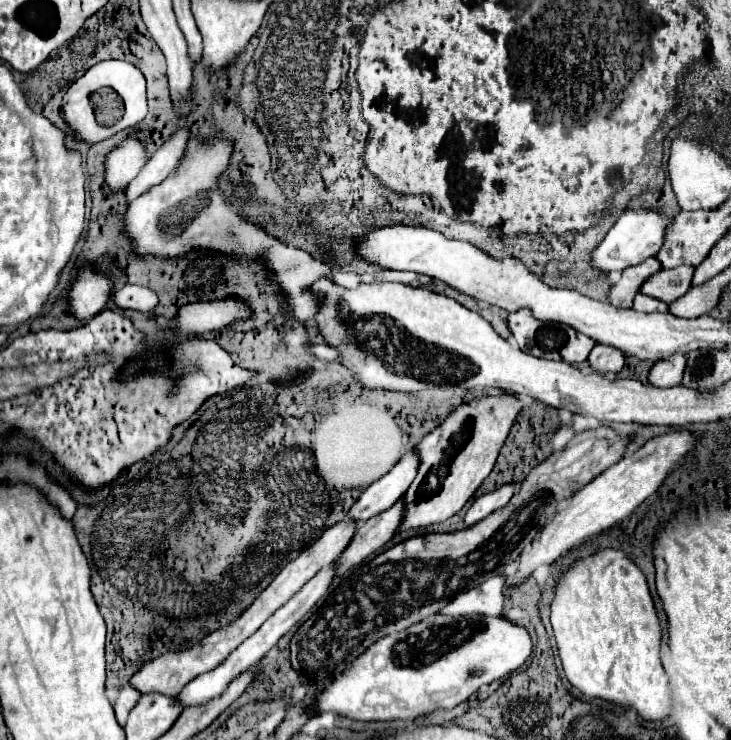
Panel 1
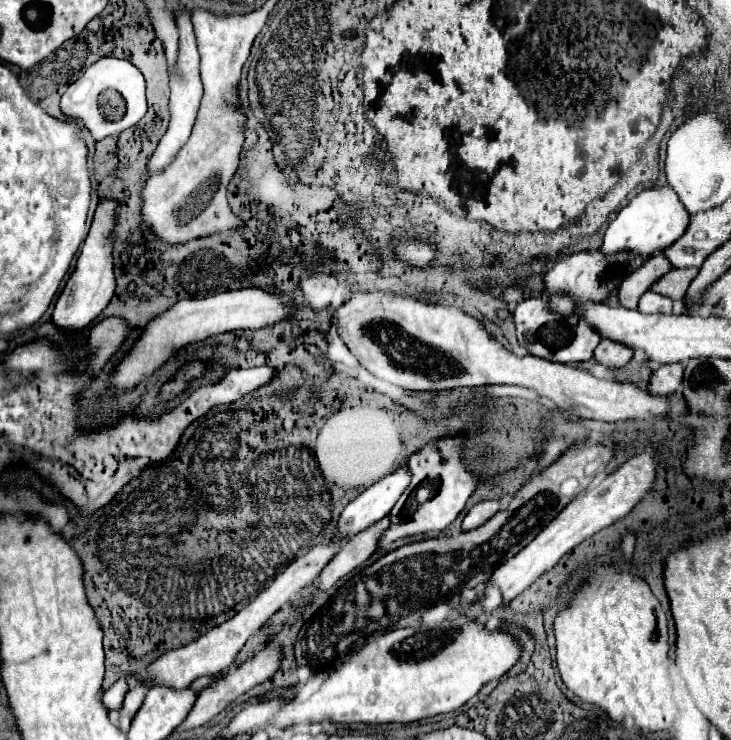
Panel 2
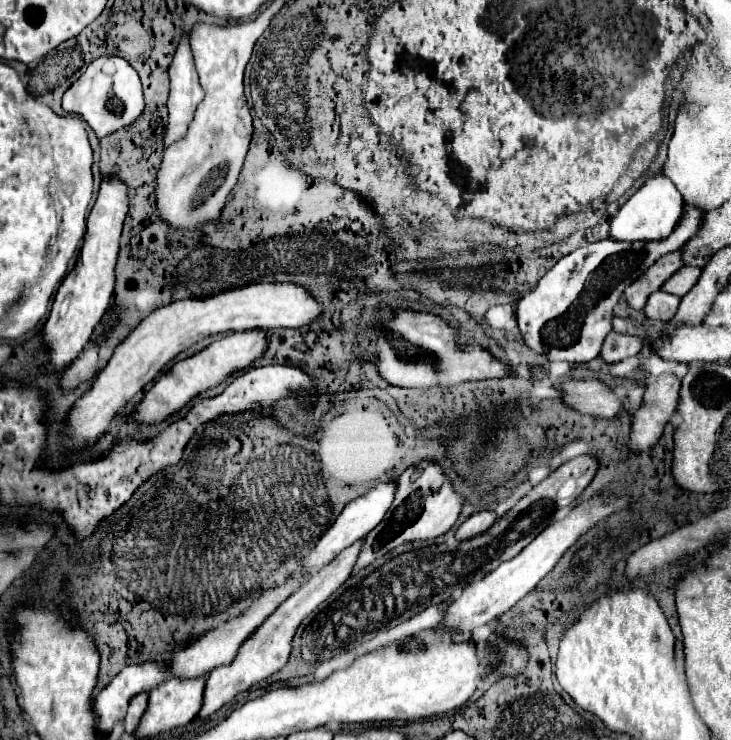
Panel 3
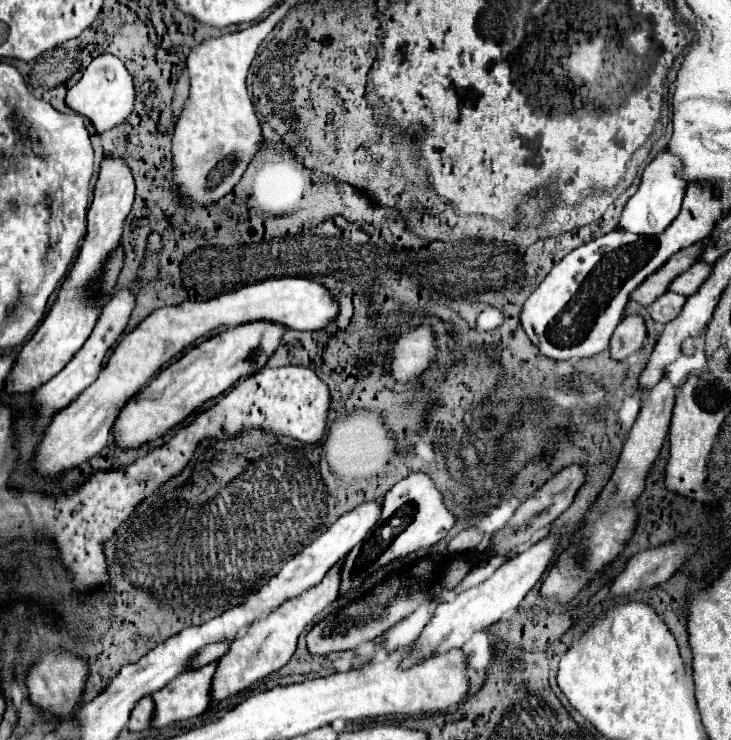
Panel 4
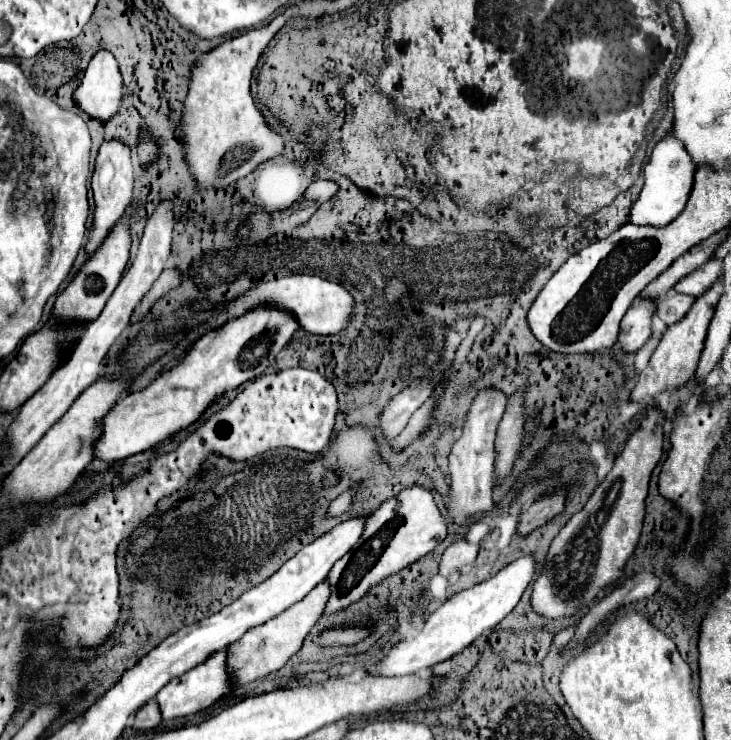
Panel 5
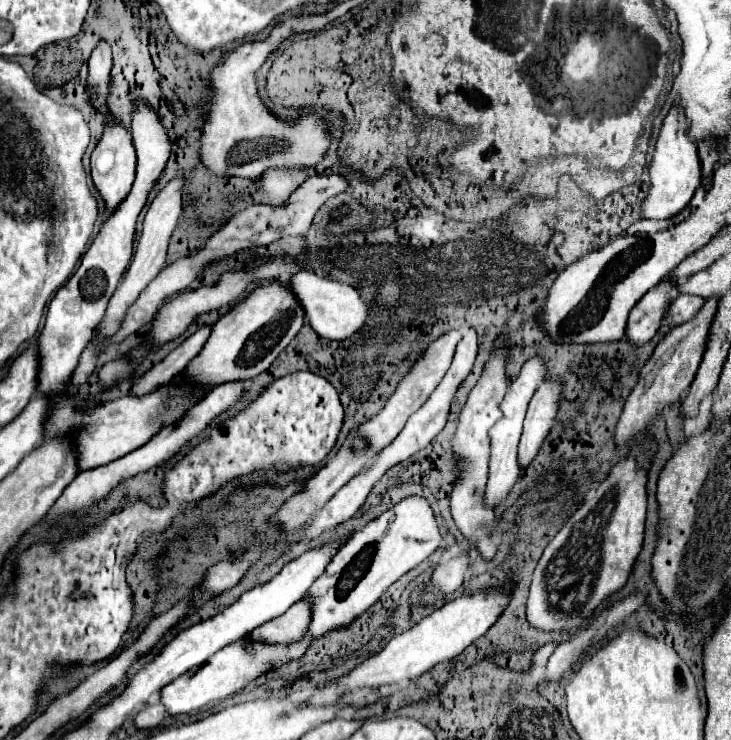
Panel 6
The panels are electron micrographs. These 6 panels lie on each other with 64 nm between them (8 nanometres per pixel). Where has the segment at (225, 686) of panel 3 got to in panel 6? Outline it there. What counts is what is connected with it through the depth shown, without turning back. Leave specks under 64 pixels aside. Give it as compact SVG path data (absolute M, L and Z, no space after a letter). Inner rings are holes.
M296 602L282 616L256 628L252 638L266 642L292 642L298 640L298 636L304 636L304 628L308 628L308 608L304 608L304 602Z

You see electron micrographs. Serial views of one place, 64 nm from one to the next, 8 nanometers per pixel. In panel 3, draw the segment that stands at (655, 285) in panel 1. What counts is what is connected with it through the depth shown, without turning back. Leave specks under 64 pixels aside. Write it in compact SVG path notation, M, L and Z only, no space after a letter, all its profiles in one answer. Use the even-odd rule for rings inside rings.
M684 266L680 268L680 272L676 272L676 276L668 278L666 284L664 284L664 292L670 292L674 296L686 296L692 286L698 282L702 274L702 268L696 268L696 266Z

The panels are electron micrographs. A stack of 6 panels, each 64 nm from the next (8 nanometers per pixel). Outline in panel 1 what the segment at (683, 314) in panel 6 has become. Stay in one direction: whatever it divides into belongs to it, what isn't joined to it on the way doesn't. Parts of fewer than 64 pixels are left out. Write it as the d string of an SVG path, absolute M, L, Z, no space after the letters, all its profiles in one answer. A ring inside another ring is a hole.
M638 294L632 308L636 312L668 312L666 302L658 300L658 298L652 298L652 296L646 296L646 294Z

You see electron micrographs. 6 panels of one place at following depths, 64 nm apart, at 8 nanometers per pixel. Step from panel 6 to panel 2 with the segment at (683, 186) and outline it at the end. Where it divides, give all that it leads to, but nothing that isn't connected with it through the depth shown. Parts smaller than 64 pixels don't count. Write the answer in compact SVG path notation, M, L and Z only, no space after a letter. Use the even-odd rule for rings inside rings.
M670 184L652 186L642 190L636 198L632 198L608 224L602 250L604 252L636 250L640 254L652 254L656 250L666 248L676 238L680 238L686 226L688 226L688 210L680 202L674 188Z

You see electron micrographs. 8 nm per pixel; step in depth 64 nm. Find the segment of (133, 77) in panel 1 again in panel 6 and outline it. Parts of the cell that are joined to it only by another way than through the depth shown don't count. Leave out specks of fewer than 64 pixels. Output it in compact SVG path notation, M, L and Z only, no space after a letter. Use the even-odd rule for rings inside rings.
M102 40L90 60L88 60L88 84L90 84L90 94L92 102L100 112L108 112L106 106L106 96L108 96L108 86L110 86L110 68L112 68L112 54L110 54L110 44Z

